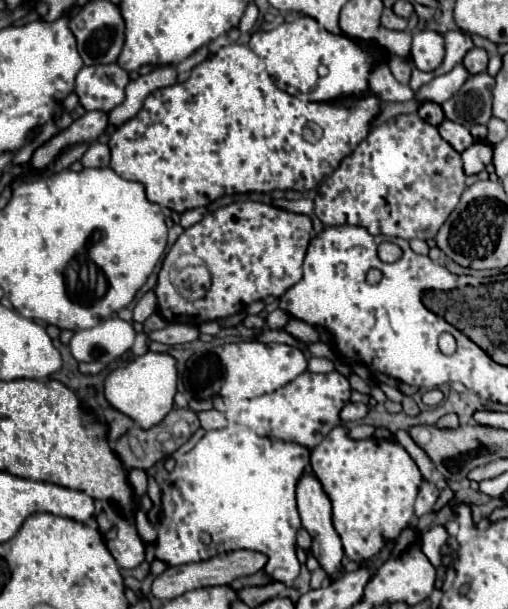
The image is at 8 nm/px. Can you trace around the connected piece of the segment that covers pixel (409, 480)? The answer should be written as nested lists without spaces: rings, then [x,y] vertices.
[[[337,426],[321,444],[317,444],[317,448],[311,450],[311,468],[317,480],[321,482],[325,494],[333,502],[333,526],[343,540],[347,558],[359,562],[375,556],[387,540],[395,540],[411,524],[413,502],[417,498],[423,476],[413,458],[399,442],[387,438],[353,440],[345,426]]]

